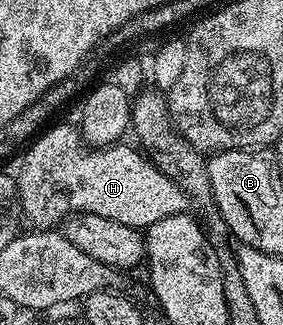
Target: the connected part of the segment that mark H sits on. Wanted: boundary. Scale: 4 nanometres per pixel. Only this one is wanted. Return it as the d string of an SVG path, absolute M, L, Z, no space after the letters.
M77 125L53 126L43 129L25 147L22 167L16 173L18 203L22 206L25 221L30 221L31 227L49 230L65 222L70 214L95 214L120 224L145 228L156 224L156 220L164 220L164 216L187 213L186 193L167 174L160 172L160 168L156 168L141 149L127 144L91 148Z

